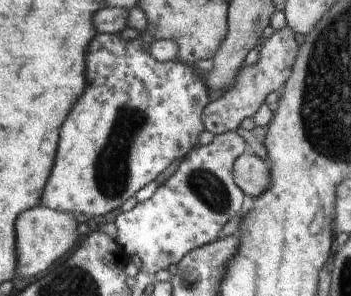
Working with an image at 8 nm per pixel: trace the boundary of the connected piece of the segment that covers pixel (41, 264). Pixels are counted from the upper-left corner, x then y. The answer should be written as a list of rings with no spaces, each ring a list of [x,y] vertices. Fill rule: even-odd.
[[[36,205],[22,213],[16,221],[16,276],[20,278],[31,278],[42,271],[46,272],[49,267],[62,259],[76,242],[83,228],[77,223],[75,215],[52,211],[44,205]]]

